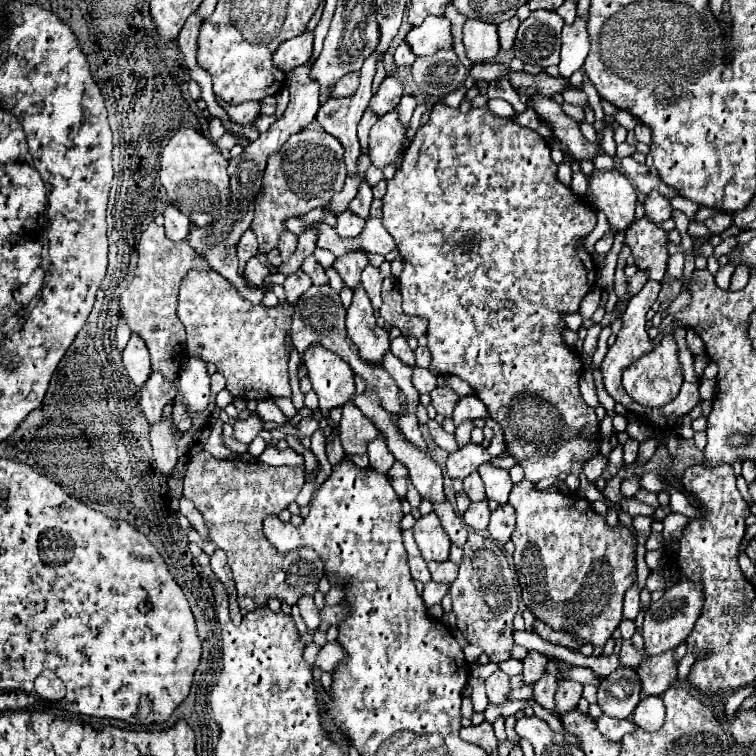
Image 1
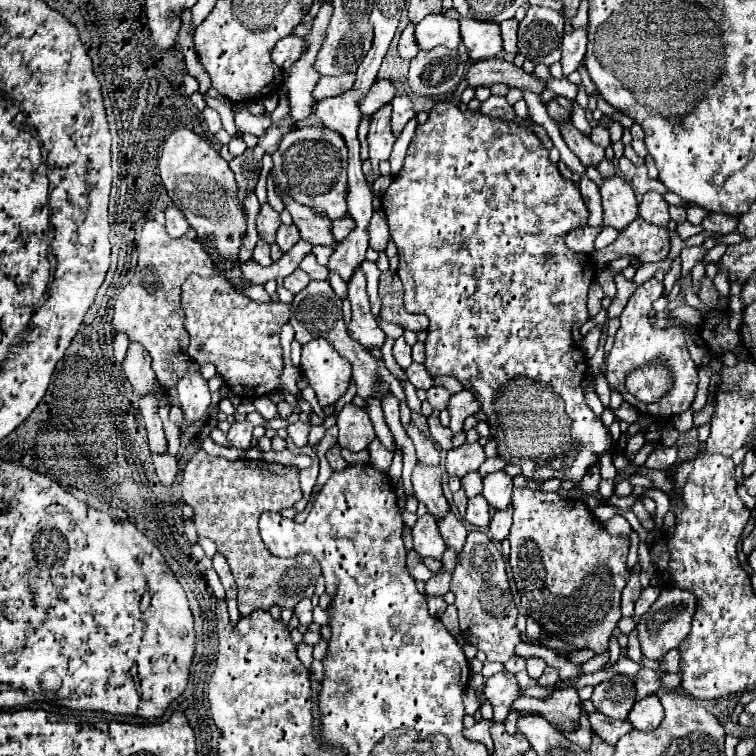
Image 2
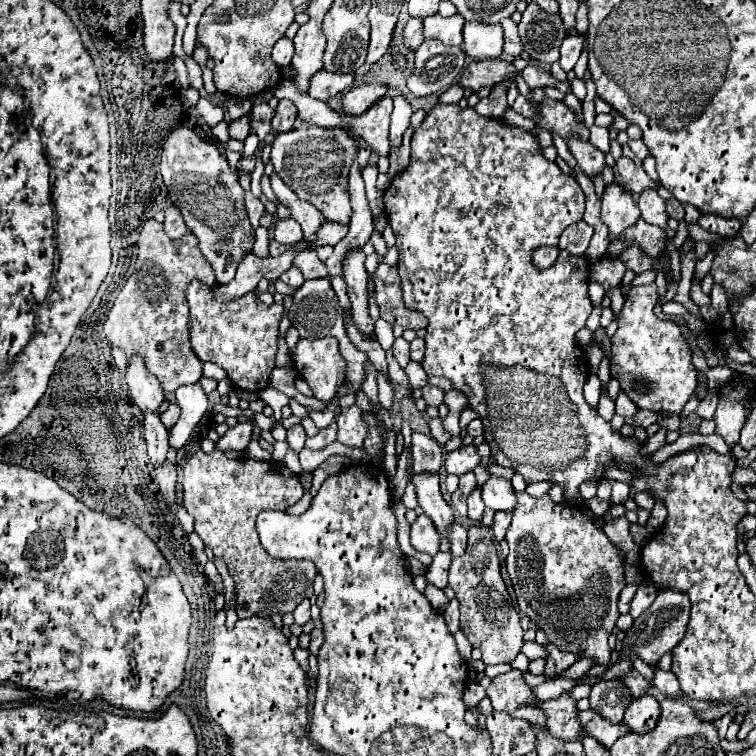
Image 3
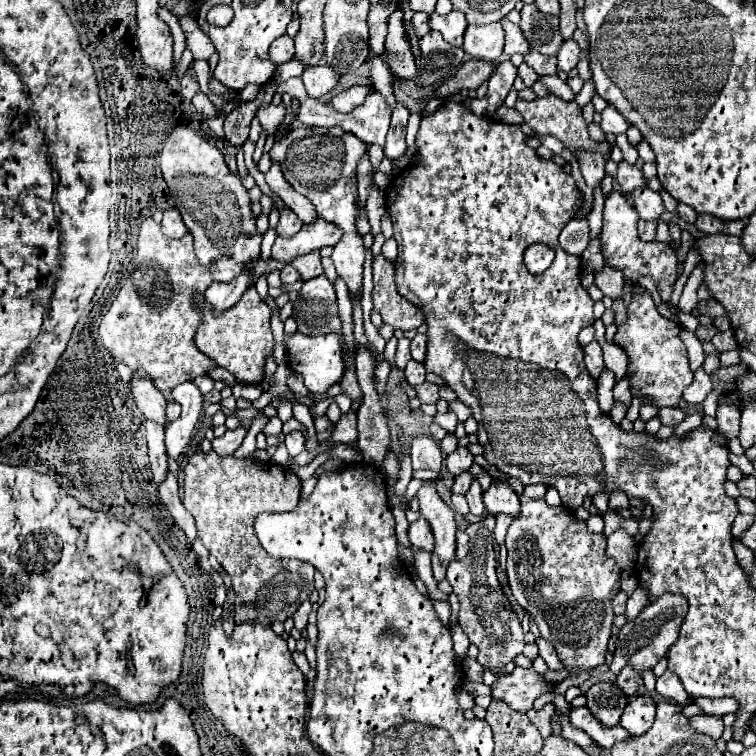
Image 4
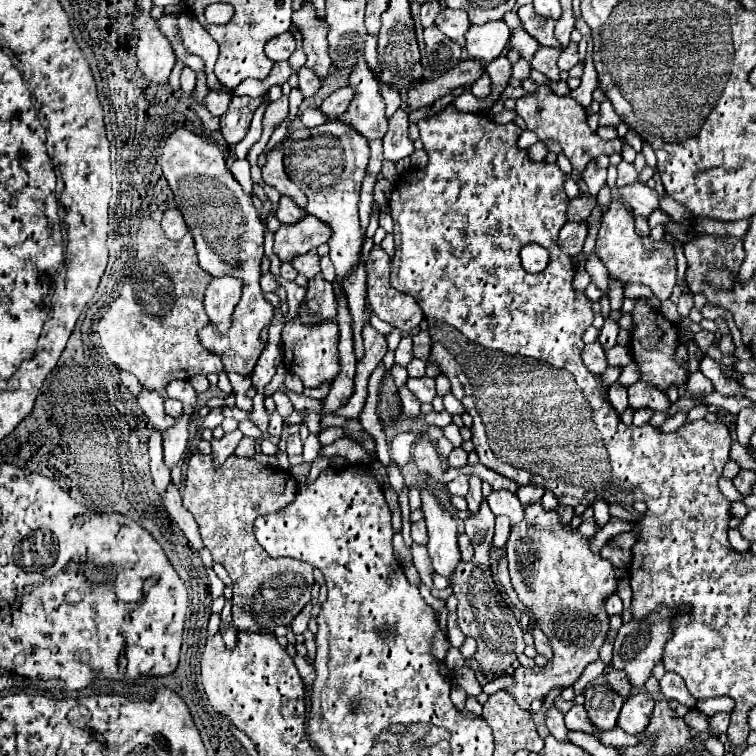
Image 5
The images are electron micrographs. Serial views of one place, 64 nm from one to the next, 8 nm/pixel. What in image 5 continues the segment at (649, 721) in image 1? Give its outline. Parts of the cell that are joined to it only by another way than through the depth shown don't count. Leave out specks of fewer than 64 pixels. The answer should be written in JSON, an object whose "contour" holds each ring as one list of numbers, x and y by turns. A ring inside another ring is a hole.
{"contour":[[640,692,630,696,618,716,618,728,624,730,626,734,640,734,646,730,650,722,650,714,654,708,654,698]]}

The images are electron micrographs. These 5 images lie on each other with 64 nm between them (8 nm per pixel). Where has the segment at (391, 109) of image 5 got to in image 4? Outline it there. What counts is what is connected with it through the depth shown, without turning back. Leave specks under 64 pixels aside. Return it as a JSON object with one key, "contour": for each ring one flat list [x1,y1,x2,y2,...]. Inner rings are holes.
{"contour":[[372,52,368,54,368,60,370,64,370,74,372,74,372,82,374,82,374,88,390,102,390,108,396,106,396,94,392,90,392,76,386,68,386,64,382,62,382,56,374,56]]}

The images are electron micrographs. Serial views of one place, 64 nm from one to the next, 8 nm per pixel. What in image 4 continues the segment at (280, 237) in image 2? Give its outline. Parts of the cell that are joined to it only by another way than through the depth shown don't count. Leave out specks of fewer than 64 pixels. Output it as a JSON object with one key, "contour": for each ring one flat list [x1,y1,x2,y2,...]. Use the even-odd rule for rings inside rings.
{"contour":[[282,206,280,208,280,220,278,220,278,226,276,226,276,232,280,236,292,236,296,234,298,230,302,228,302,222,296,214,292,214,292,210,288,206]]}

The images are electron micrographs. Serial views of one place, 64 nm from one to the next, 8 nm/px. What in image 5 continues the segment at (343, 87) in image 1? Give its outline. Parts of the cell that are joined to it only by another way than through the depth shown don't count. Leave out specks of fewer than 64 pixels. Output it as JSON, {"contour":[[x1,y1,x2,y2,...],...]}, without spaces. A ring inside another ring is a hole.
{"contour":[[302,66,298,70,298,86,300,86,300,92,304,94,304,98,310,98,318,88,320,88,320,78,306,66]]}

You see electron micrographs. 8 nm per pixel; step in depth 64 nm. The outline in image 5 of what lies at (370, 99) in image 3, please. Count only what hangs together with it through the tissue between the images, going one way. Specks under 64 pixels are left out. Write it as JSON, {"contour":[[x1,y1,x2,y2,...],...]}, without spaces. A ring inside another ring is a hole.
{"contour":[[346,86,346,88,340,88,340,90,332,92,332,94,320,104,320,112,324,112,324,116,328,116,328,118,336,118,336,116,340,116,340,114,346,112,352,96,354,96,352,88,348,88,348,86]]}

